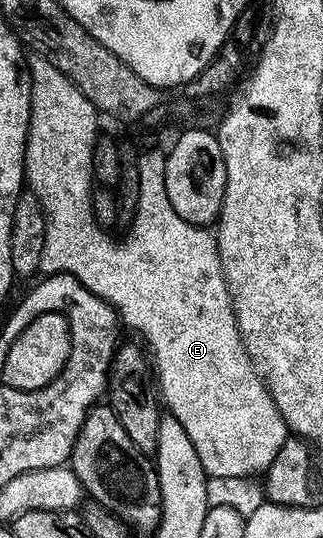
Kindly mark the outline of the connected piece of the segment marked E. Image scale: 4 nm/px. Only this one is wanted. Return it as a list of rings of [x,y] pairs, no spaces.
[[[38,55],[33,61],[30,61],[28,70],[30,73],[30,121],[29,135],[26,138],[26,169],[24,177],[28,182],[29,190],[33,191],[34,195],[40,199],[42,208],[45,211],[44,257],[38,266],[39,272],[43,276],[67,274],[79,279],[88,290],[106,300],[118,312],[119,316],[124,320],[125,326],[127,323],[128,326],[135,327],[146,338],[147,344],[145,343],[145,346],[152,356],[152,367],[156,372],[156,387],[160,392],[163,404],[182,423],[186,433],[190,435],[190,439],[208,477],[257,476],[261,472],[262,465],[269,465],[275,459],[277,453],[283,447],[284,441],[289,438],[290,430],[238,328],[238,322],[234,316],[234,302],[230,300],[230,290],[224,277],[223,263],[220,261],[217,236],[209,228],[201,224],[184,221],[176,213],[176,209],[172,208],[172,203],[168,197],[166,198],[166,211],[162,211],[162,213],[146,213],[146,217],[140,217],[138,223],[132,223],[132,226],[121,236],[123,238],[118,241],[110,236],[110,233],[95,221],[92,198],[94,185],[92,155],[94,144],[98,138],[98,131],[96,131],[97,108],[94,103],[84,97],[83,91],[66,74],[56,69],[45,57]]]

